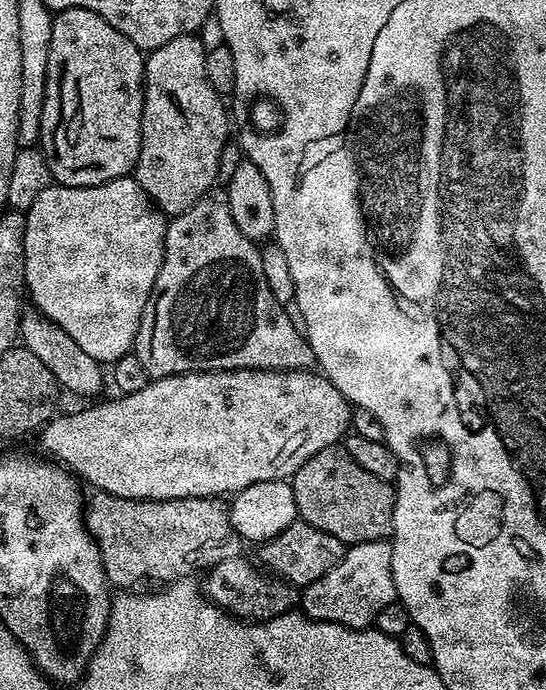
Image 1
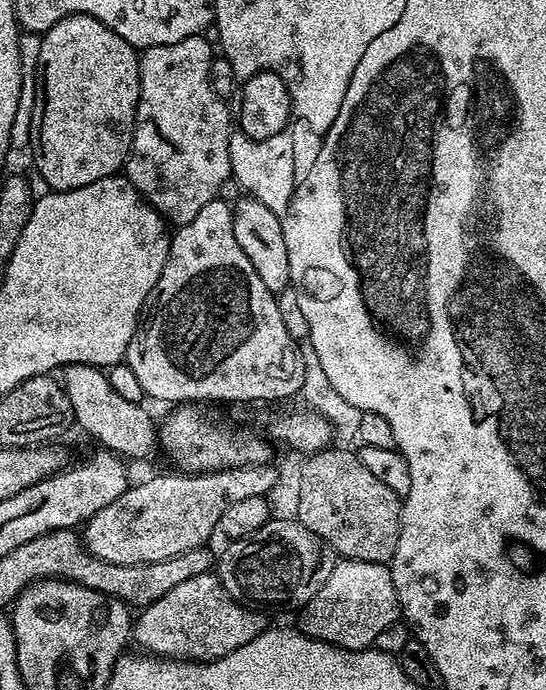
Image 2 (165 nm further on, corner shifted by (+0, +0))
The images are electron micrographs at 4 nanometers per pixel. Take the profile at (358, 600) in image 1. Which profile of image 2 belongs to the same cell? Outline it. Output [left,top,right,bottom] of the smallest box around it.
[299,559,401,652]

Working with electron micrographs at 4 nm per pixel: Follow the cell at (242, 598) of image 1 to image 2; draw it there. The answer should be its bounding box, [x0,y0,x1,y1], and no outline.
[132,572,270,660]

